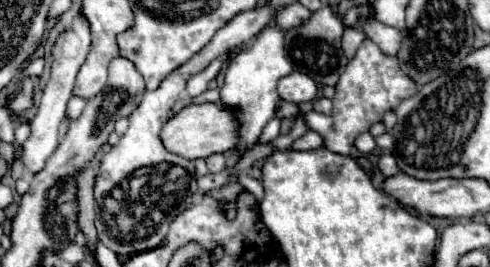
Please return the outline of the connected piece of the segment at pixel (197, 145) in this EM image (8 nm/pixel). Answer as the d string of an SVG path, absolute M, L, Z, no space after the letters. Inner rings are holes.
M212 102L190 104L164 124L160 138L170 152L180 154L188 160L208 158L216 152L232 150L240 140L240 122L236 118L236 108L218 106L218 104L212 104Z

